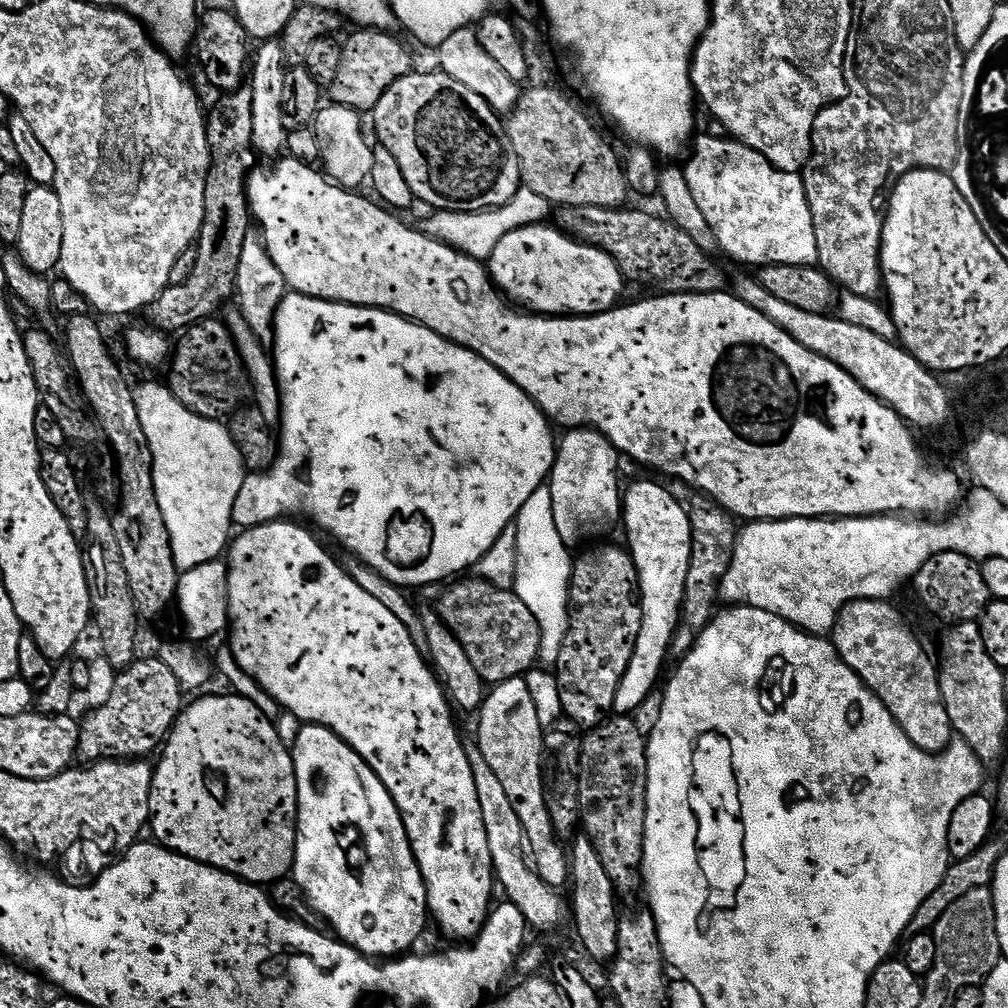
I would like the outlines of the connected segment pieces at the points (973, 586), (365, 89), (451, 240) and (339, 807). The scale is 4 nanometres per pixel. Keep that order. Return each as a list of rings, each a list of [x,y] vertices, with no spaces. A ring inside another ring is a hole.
[[[943,552],[914,577],[916,584],[916,596],[920,599],[920,604],[932,616],[937,616],[940,620],[948,620],[952,624],[970,624],[979,621],[980,616],[986,610],[989,602],[986,582],[980,573],[980,564],[971,560],[968,556],[963,556],[957,552]]]
[[[365,28],[356,30],[348,41],[343,41],[342,66],[338,66],[338,75],[326,88],[327,95],[328,92],[332,95],[331,103],[355,108],[361,114],[371,113],[382,98],[382,94],[386,94],[386,90],[394,86],[394,82],[398,82],[413,71],[414,64],[407,46],[392,35],[396,34],[388,30]]]
[[[521,186],[514,198],[506,202],[501,208],[490,208],[486,212],[445,212],[436,210],[429,220],[422,224],[422,231],[443,244],[456,248],[459,252],[473,256],[481,262],[487,261],[494,254],[494,246],[519,228],[525,228],[531,224],[542,224],[549,219],[550,203],[542,194],[534,194],[534,190]],[[549,210],[549,212],[548,212]]]
[[[304,724],[298,738],[290,745],[290,751],[296,771],[296,781],[298,782],[296,853],[292,859],[291,879],[296,881],[296,885],[302,890],[304,897],[308,899],[308,904],[320,915],[321,921],[325,925],[329,924],[327,927],[334,933],[335,939],[350,945],[351,948],[356,948],[361,954],[369,958],[396,958],[407,953],[411,949],[408,947],[419,938],[424,923],[429,923],[430,913],[428,910],[428,891],[424,885],[416,855],[412,852],[412,844],[408,841],[406,826],[402,822],[394,798],[390,798],[390,794],[386,790],[386,786],[382,786],[378,774],[374,774],[374,770],[370,770],[370,766],[364,762],[364,759],[346,741],[338,738],[338,734],[334,734],[334,730],[330,730],[326,726]]]

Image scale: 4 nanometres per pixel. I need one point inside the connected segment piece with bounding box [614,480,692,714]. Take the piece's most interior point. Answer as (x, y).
(659, 538)

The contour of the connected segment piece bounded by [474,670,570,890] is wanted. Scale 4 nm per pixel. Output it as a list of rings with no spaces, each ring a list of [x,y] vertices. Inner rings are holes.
[[[533,670],[527,673],[526,679],[517,678],[497,684],[485,695],[478,713],[480,725],[476,728],[474,740],[480,745],[482,758],[486,758],[490,770],[494,770],[498,782],[502,782],[506,798],[510,798],[522,822],[526,848],[536,873],[542,882],[560,890],[570,880],[568,856],[565,845],[558,842],[557,834],[551,826],[550,814],[547,813],[546,776],[544,780],[544,768],[540,763],[546,755],[546,730],[561,721],[564,711],[555,675],[548,670],[540,671],[544,672]]]

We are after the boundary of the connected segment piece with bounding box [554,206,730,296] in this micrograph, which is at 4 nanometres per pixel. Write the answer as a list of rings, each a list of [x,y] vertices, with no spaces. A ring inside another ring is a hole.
[[[560,206],[555,209],[554,224],[572,239],[610,253],[614,262],[618,262],[625,281],[637,280],[664,294],[691,292],[701,296],[725,291],[730,276],[724,273],[723,266],[715,260],[717,257],[713,253],[702,250],[686,231],[677,228],[663,215],[655,216],[652,212],[639,212],[628,207]]]

